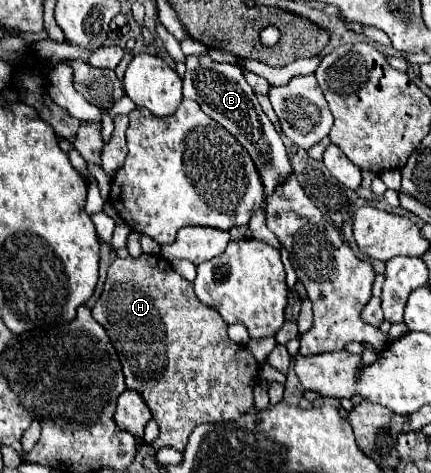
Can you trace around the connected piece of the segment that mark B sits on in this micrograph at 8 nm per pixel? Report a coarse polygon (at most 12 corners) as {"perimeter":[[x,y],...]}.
{"perimeter":[[186,57],[184,97],[248,151],[264,197],[292,165],[236,65]]}

